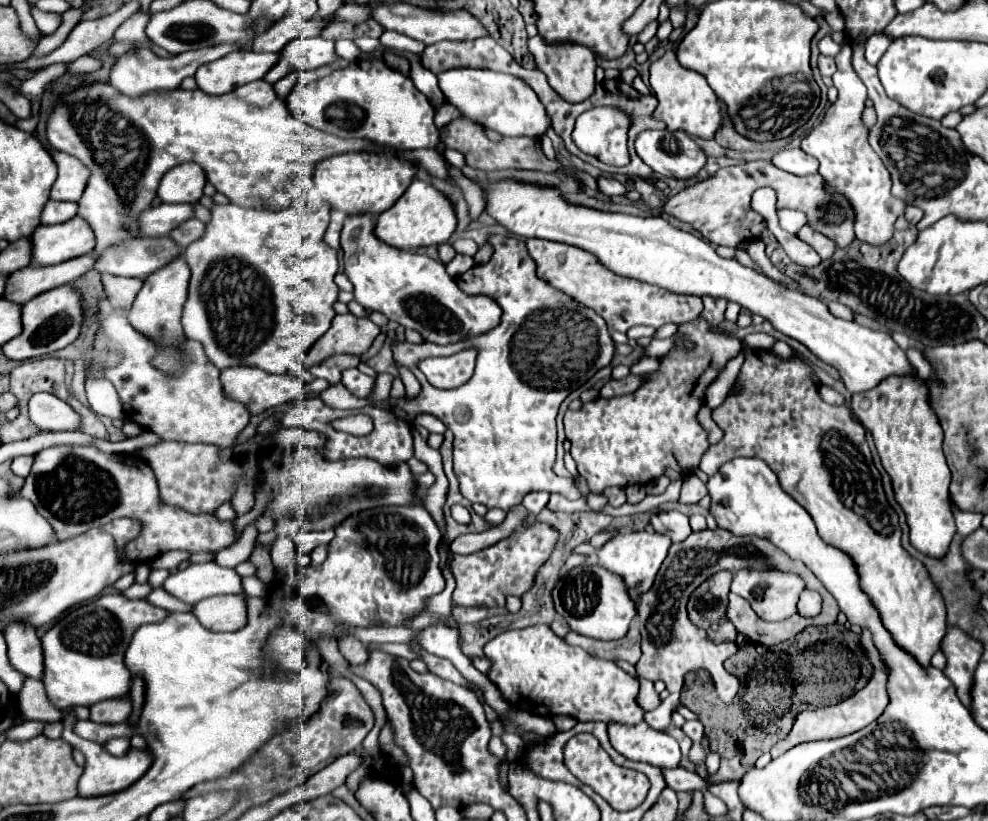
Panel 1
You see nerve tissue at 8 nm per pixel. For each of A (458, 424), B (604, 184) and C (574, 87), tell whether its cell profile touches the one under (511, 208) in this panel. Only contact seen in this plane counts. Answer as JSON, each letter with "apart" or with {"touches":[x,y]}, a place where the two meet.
{"A":{"touches":[518,235]},"B":"apart","C":"apart"}

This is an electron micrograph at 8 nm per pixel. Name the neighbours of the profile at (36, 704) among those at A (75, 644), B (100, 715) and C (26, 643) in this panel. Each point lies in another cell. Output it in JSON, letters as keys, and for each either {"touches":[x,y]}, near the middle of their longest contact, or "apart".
{"A":{"touches":[48,698]},"B":"apart","C":{"touches":[33,678]}}

